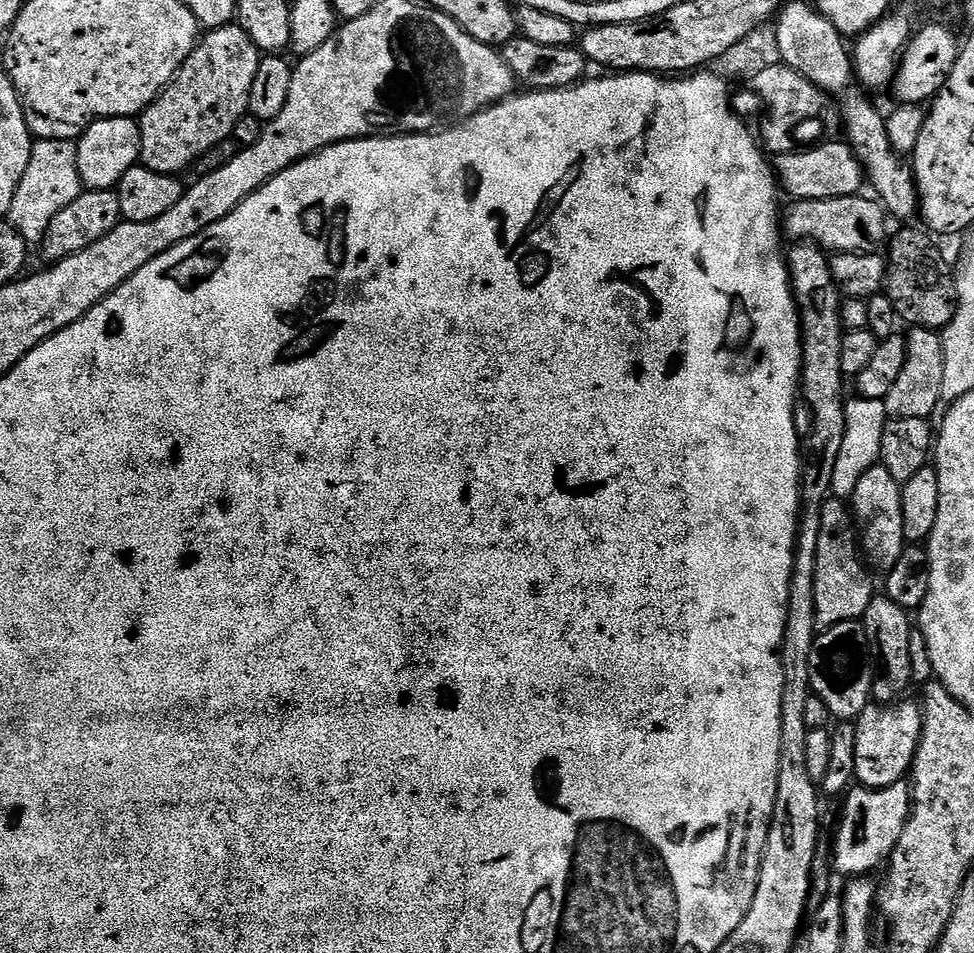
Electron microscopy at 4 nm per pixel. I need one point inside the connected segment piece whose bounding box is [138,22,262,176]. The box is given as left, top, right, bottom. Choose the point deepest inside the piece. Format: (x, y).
(210, 94)

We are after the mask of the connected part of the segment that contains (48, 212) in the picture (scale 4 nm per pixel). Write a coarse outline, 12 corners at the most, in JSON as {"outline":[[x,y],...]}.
{"outline":[[37,139],[7,223],[29,246],[78,195],[76,145]]}

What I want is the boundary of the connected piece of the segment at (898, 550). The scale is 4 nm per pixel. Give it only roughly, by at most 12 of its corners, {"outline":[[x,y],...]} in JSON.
{"outline":[[881,466],[850,497],[858,544],[886,574],[906,547],[902,485]]}

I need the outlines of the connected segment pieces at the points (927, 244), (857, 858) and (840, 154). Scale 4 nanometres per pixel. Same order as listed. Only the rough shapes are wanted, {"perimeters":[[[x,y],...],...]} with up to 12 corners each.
{"perimeters":[[[916,226],[887,245],[886,294],[905,325],[943,330],[958,280]],[[904,782],[847,793],[831,863],[868,876],[912,813]],[[846,142],[774,160],[792,200],[846,198],[866,184]]]}

